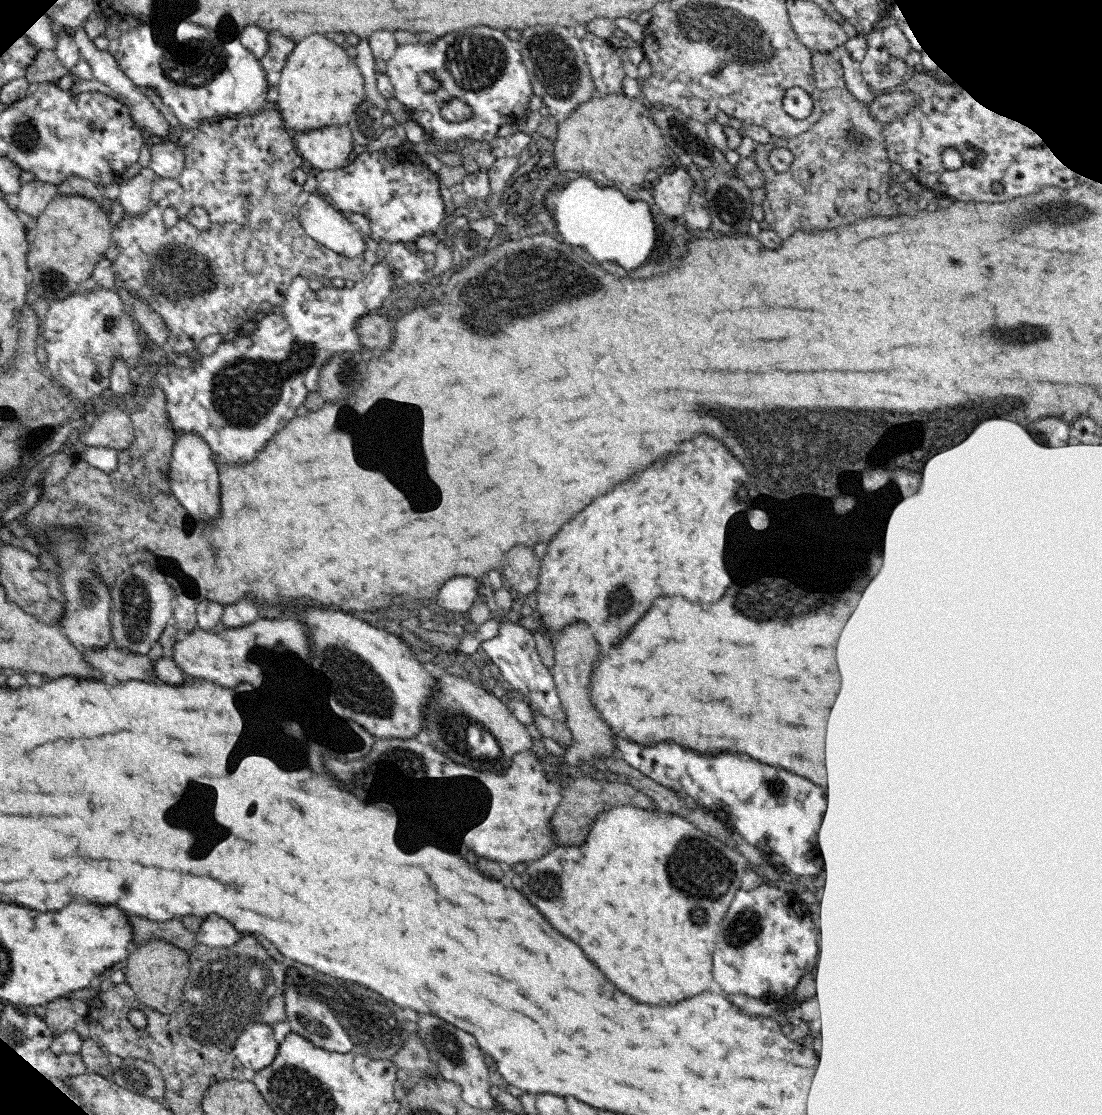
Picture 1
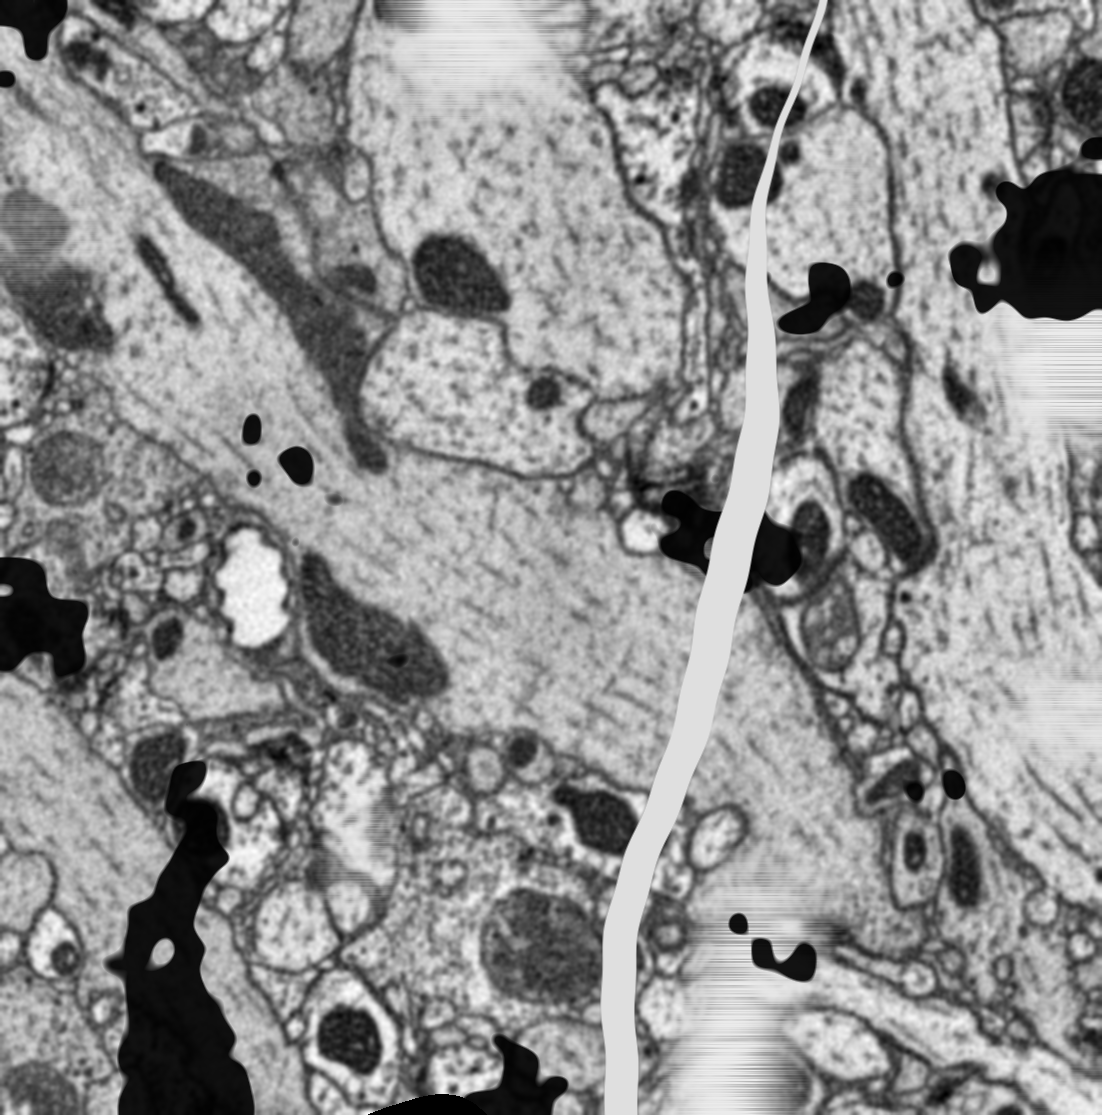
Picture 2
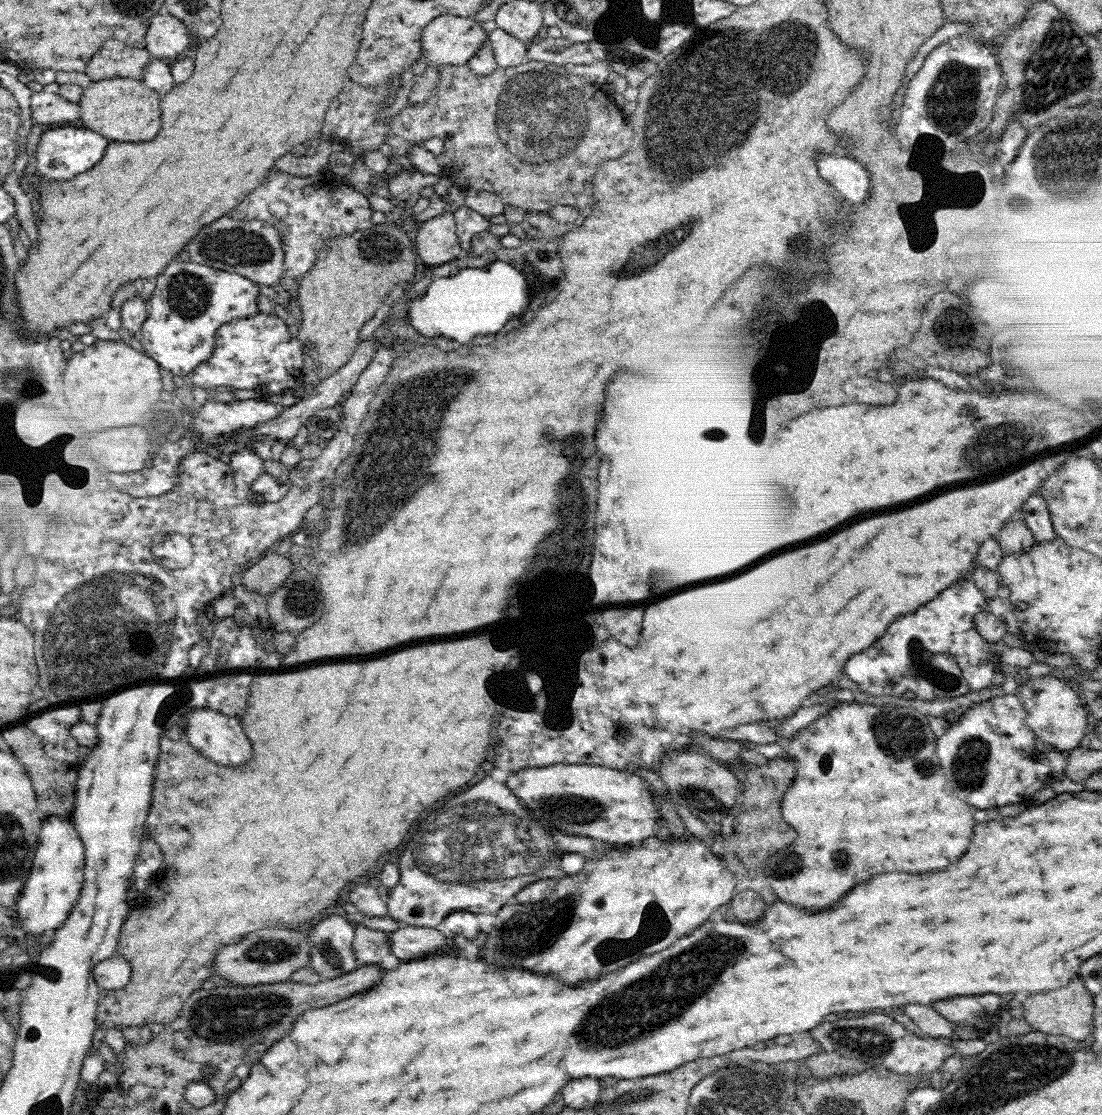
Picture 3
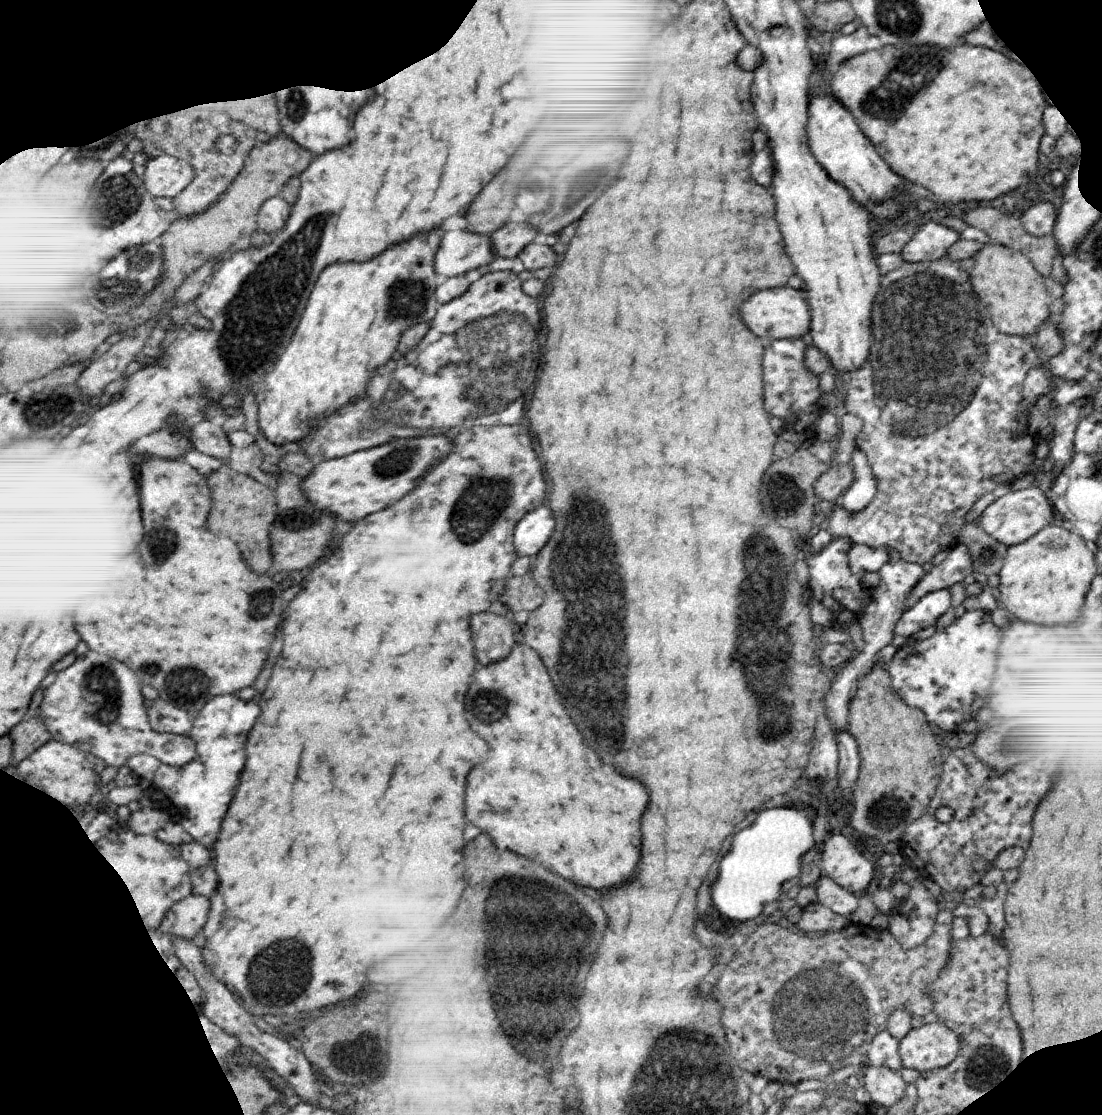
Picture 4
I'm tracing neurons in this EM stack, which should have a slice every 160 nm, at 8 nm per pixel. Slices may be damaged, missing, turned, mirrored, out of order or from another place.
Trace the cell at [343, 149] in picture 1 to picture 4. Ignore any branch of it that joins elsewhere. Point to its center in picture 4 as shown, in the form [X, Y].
[1017, 514]

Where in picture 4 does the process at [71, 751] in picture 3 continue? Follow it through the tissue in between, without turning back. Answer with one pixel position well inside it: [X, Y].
[928, 242]

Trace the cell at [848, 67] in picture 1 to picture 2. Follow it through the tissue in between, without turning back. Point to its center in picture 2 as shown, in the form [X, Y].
[12, 465]

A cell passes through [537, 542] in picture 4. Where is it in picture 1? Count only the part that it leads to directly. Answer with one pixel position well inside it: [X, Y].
[459, 596]

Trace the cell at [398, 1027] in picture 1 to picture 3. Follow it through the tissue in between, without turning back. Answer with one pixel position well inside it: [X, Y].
[741, 1094]

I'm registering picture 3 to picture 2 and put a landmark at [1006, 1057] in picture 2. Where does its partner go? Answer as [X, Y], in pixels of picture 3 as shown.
[46, 1069]

